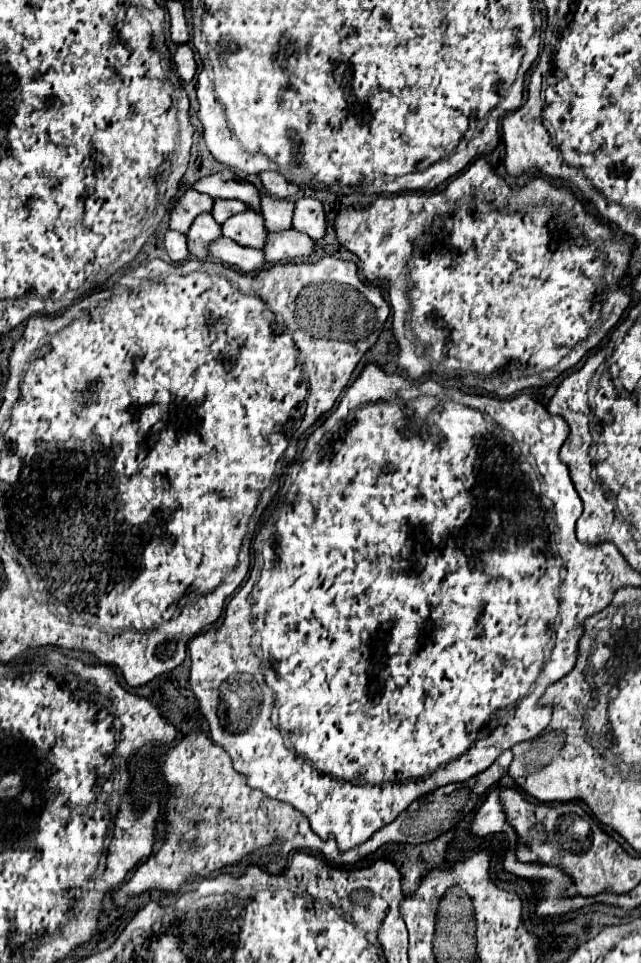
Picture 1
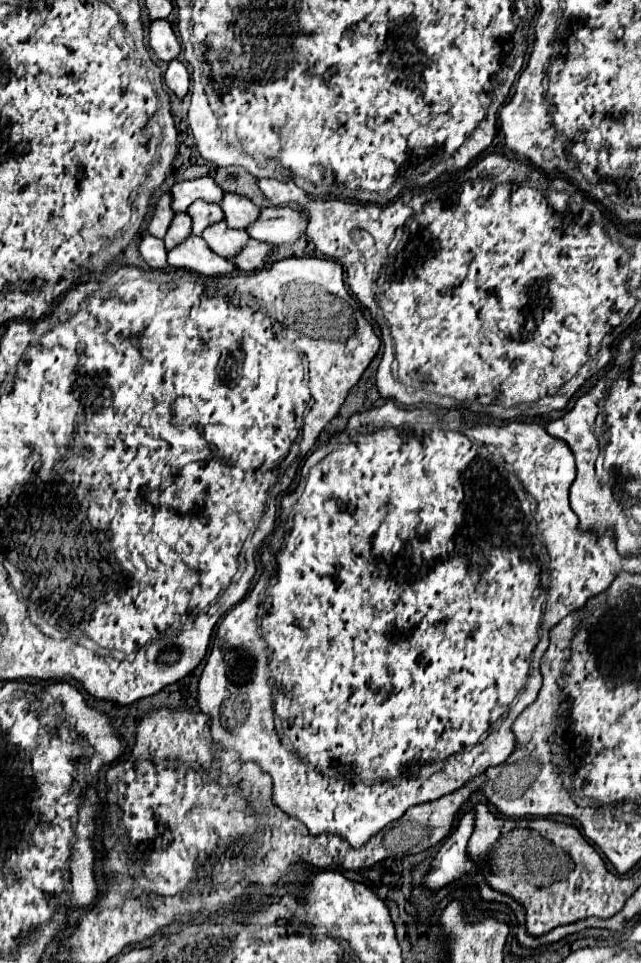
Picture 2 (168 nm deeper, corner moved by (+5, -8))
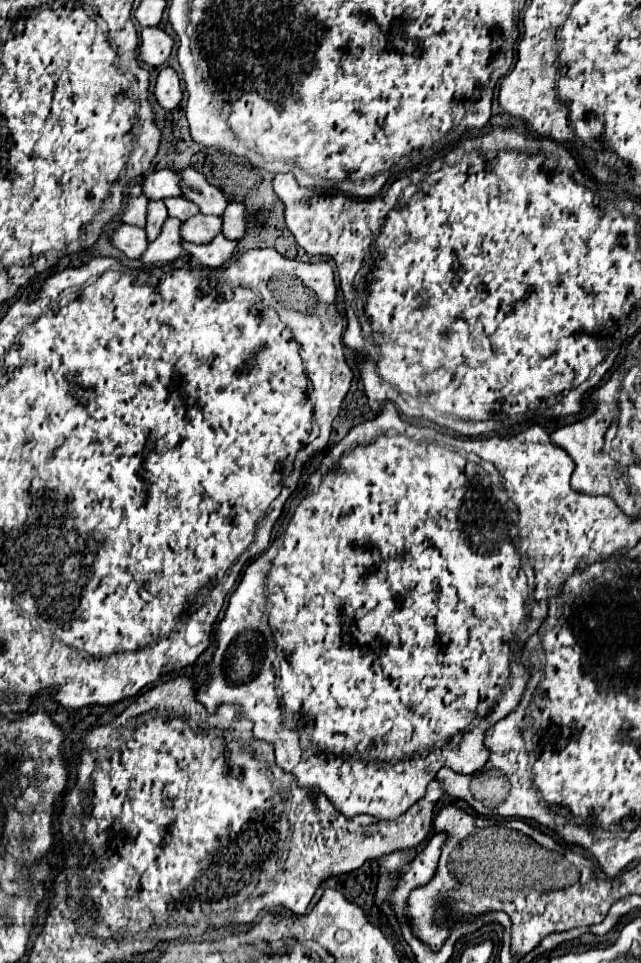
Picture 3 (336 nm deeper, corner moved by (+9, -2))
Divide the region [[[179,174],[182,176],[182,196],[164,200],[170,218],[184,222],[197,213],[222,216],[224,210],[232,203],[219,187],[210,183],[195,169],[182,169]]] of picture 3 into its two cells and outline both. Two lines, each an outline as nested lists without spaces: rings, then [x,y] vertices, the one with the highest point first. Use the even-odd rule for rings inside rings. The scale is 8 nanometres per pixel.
[[[182,169],[179,174],[182,176],[182,197],[196,203],[200,213],[222,216],[224,210],[232,203],[232,200],[228,199],[219,187],[210,183],[195,169]]]
[[[184,197],[170,198],[164,200],[165,205],[168,209],[170,218],[180,219],[181,222],[187,221],[191,216],[200,213],[199,207],[193,201],[188,201]]]

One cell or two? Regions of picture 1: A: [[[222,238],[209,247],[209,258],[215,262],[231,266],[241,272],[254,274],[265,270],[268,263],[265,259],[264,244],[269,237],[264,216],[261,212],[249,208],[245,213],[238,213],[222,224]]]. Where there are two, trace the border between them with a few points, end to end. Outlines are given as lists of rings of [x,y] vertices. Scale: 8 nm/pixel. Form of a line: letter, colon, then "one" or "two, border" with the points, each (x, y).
A: two, border (222, 236), (227, 236), (245, 246), (262, 249)

